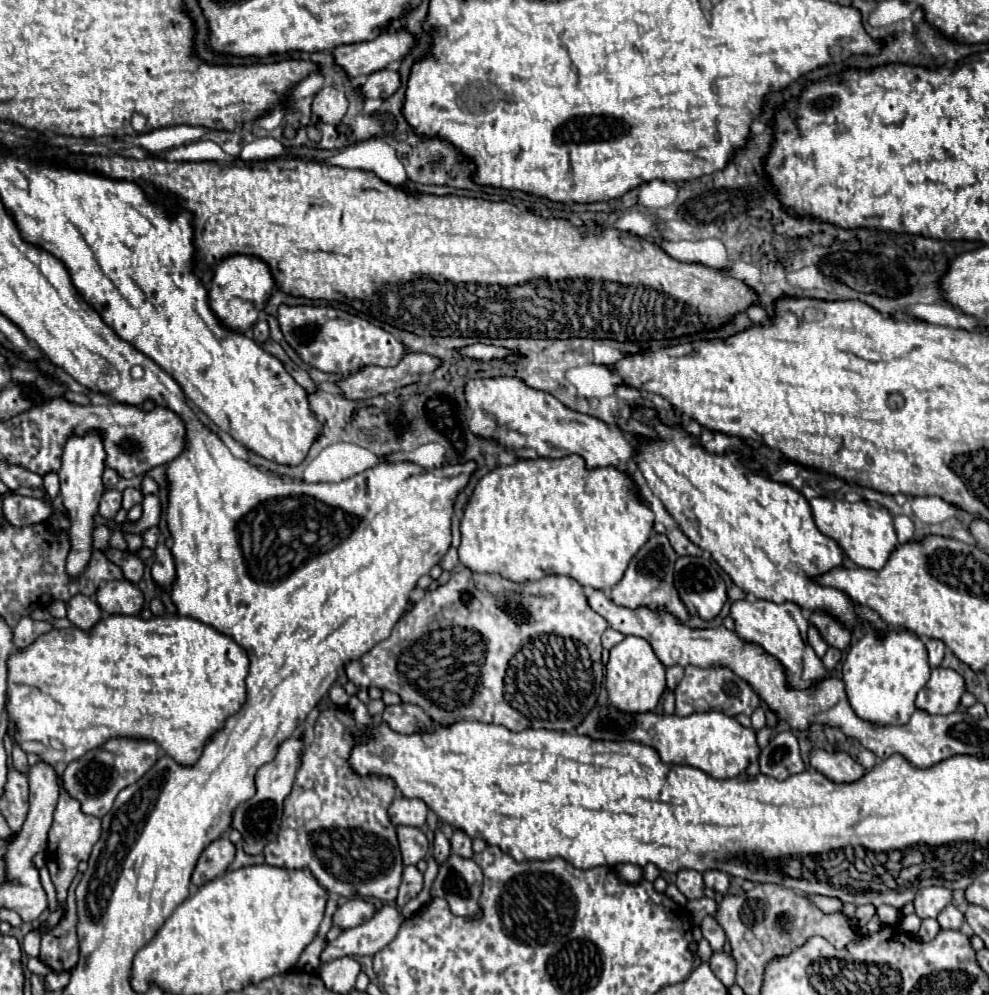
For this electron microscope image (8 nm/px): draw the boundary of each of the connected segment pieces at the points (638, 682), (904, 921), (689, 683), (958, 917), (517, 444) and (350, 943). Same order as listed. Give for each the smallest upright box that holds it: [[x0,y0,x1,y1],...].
[[605,635,665,713],[899,915,921,937],[675,667,761,717],[937,905,965,931],[465,377,651,507],[321,907,403,965]]

